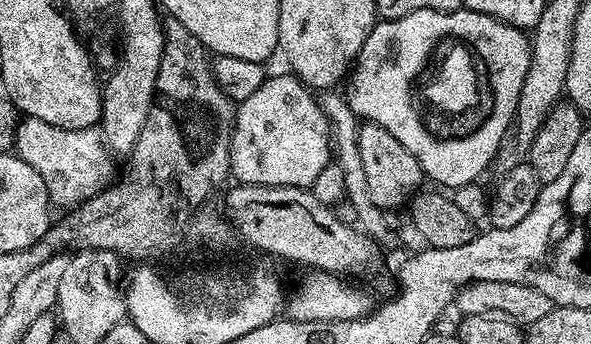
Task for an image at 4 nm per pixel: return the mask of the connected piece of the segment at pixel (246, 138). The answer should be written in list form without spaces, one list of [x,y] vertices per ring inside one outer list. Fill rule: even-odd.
[[[270,74],[263,85],[255,89],[255,93],[251,93],[251,97],[236,104],[237,120],[233,123],[229,170],[238,184],[309,189],[312,188],[315,177],[319,177],[321,170],[331,162],[329,125],[318,103],[318,96],[296,75],[284,74]]]

